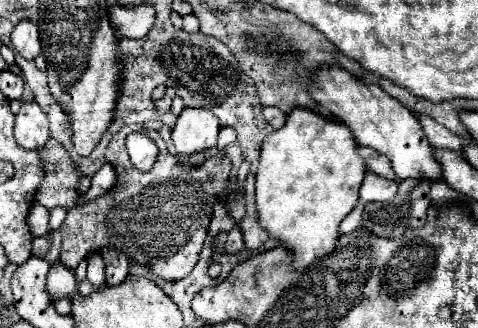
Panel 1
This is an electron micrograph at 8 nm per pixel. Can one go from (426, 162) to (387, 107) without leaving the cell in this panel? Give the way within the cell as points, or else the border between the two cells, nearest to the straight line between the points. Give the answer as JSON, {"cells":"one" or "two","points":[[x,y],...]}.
{"cells":"one","points":[[408,155],[389,137]]}

